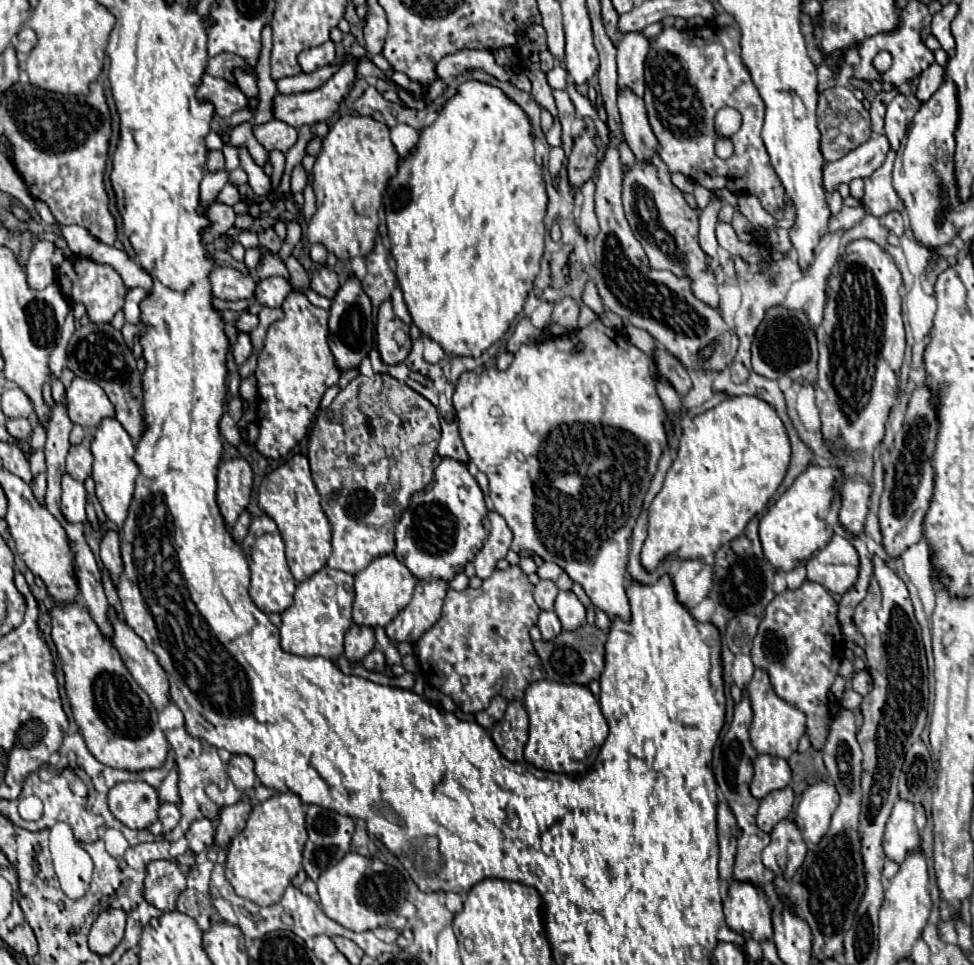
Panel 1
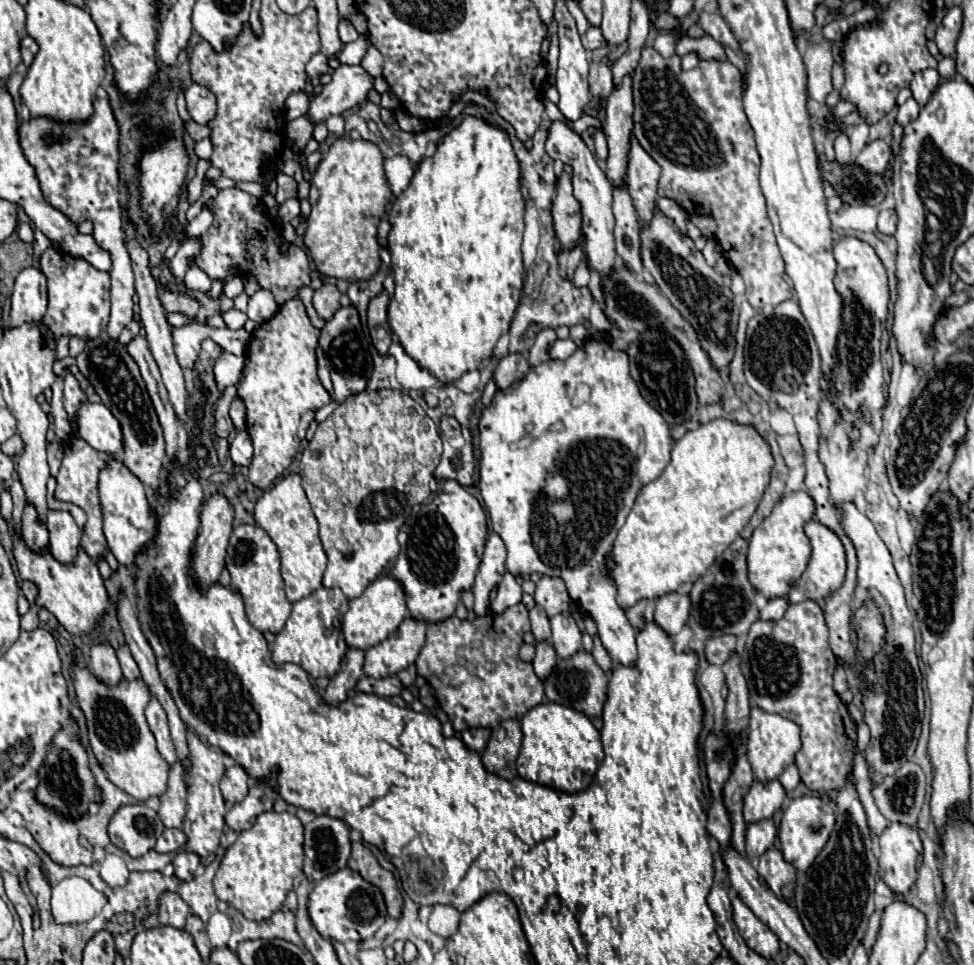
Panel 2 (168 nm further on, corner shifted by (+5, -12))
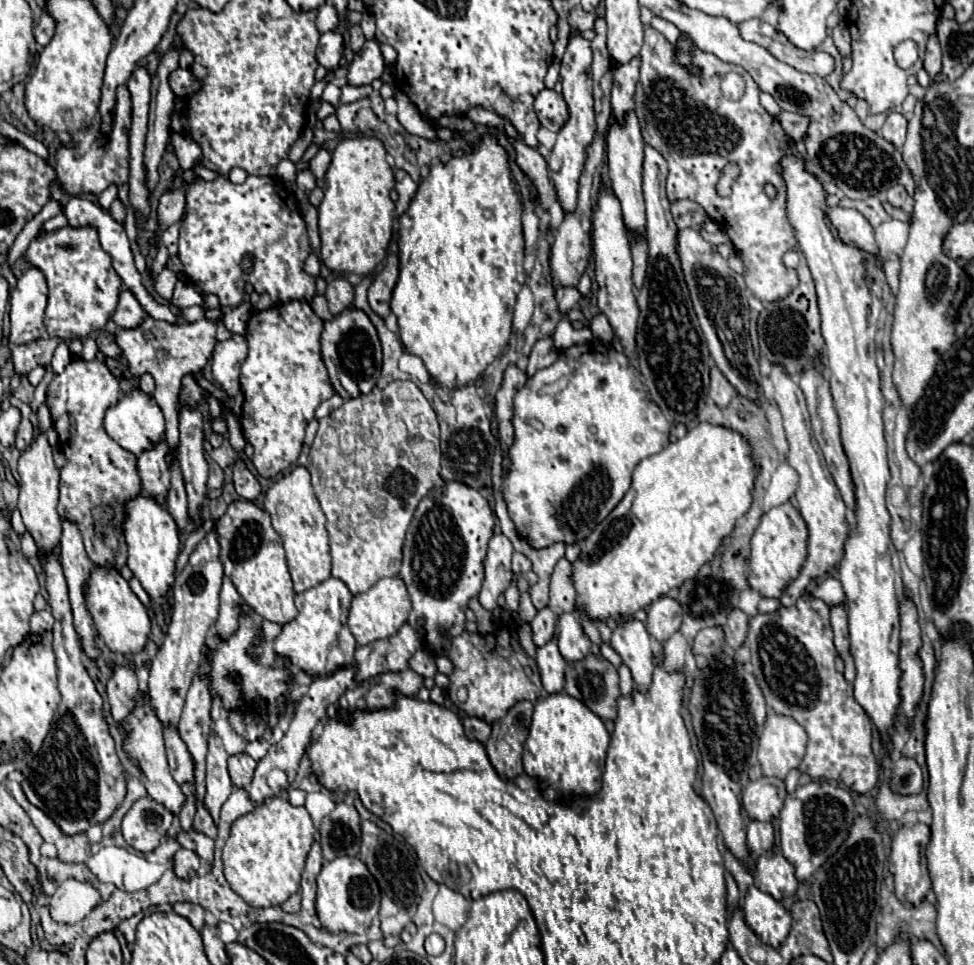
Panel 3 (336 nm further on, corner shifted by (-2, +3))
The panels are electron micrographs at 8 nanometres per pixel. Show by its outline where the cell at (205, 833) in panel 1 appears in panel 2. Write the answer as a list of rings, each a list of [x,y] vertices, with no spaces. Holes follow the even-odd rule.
[[[182,849],[182,851],[176,853],[172,865],[174,865],[174,869],[176,869],[176,871],[174,871],[176,877],[188,881],[188,879],[192,879],[192,877],[196,875],[196,871],[198,871],[198,867],[200,867],[200,857],[198,857],[196,853],[192,853],[192,851],[184,851],[184,849]]]

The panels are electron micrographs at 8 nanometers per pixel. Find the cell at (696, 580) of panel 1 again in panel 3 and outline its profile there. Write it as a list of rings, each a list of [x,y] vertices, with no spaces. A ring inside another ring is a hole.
[[[659,598],[649,606],[645,628],[657,640],[665,642],[679,630],[679,602],[673,598]]]

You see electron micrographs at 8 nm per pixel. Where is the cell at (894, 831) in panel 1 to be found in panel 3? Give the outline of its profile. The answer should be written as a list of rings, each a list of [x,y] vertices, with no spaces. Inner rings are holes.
[[[913,824],[901,828],[891,844],[889,870],[895,878],[895,896],[901,902],[919,906],[929,890],[915,890],[923,868],[921,868],[921,840],[929,836],[929,826]]]

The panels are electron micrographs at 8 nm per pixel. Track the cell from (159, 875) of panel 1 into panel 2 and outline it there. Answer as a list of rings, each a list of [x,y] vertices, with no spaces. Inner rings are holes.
[[[164,891],[158,899],[158,921],[162,925],[170,925],[170,927],[176,927],[176,929],[184,929],[184,923],[186,923],[186,917],[192,915],[188,903],[178,895],[178,893],[172,893],[172,891]]]

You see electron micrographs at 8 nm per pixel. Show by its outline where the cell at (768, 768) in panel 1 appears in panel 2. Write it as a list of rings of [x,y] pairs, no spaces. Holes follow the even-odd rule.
[[[778,779],[772,781],[754,781],[750,791],[744,797],[744,819],[746,823],[756,823],[760,819],[774,817],[782,807],[786,791]]]

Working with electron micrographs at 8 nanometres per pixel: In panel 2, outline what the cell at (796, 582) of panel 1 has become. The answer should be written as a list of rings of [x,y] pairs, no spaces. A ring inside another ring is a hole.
[[[776,597],[776,599],[770,599],[768,601],[768,605],[760,611],[762,613],[762,619],[768,619],[768,621],[776,621],[776,619],[780,619],[784,613],[786,613],[786,609],[788,609],[788,599],[786,597]]]

